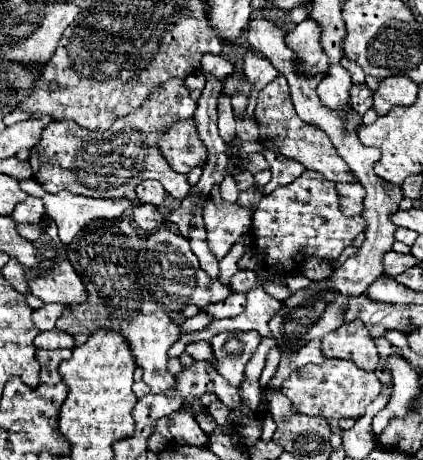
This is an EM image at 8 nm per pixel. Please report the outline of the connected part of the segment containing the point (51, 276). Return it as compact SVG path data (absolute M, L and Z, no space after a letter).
M58 259L56 271L46 271L46 275L36 277L30 283L30 291L44 303L74 305L88 301L86 287L68 259Z

